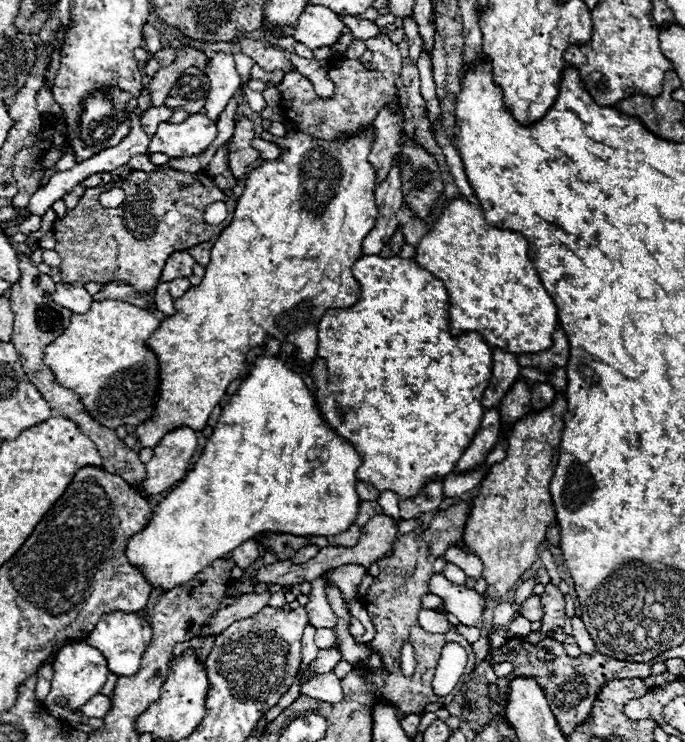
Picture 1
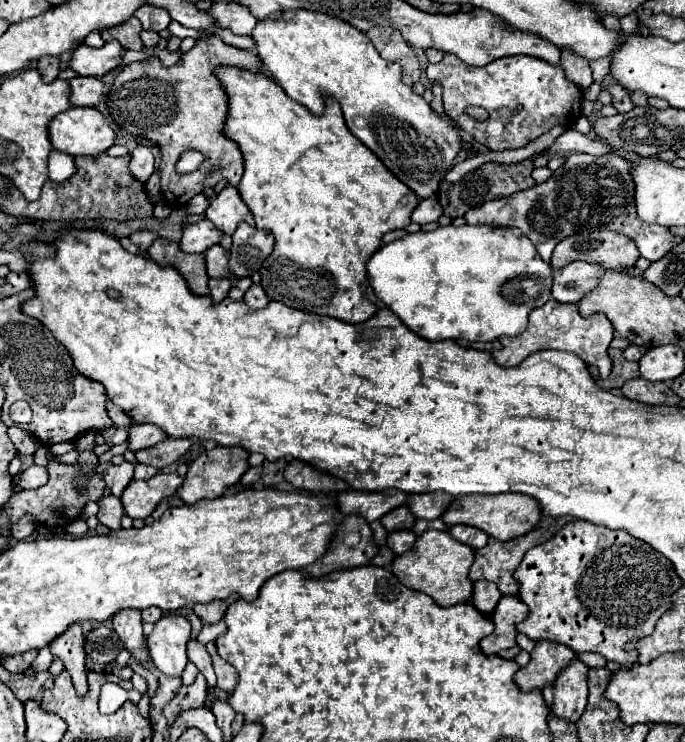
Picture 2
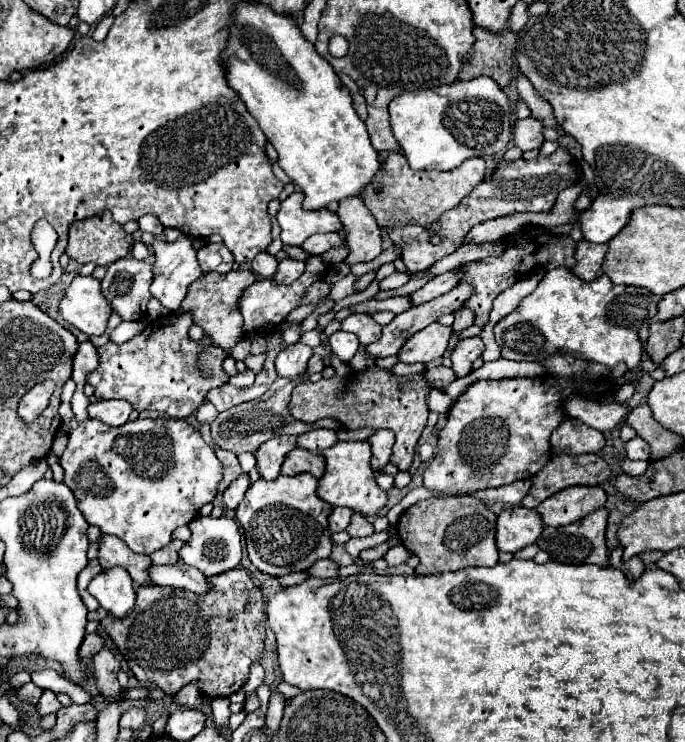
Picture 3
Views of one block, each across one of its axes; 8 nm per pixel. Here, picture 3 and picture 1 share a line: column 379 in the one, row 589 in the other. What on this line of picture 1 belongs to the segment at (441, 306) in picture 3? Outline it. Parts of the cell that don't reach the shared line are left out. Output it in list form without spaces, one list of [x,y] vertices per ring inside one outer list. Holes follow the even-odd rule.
[[[346,564],[346,566],[334,568],[330,572],[330,582],[340,588],[340,592],[346,600],[354,600],[358,594],[358,586],[366,574],[368,574],[366,568],[362,568],[358,564]]]

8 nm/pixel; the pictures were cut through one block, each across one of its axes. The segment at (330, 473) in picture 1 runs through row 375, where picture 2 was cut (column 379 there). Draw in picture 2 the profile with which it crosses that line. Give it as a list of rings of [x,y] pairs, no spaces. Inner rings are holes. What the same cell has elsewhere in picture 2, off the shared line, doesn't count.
[[[464,224],[464,226],[440,226],[432,232],[418,232],[418,234],[408,234],[400,240],[394,240],[386,246],[382,246],[380,250],[376,250],[368,264],[366,264],[366,270],[368,270],[368,280],[376,292],[376,296],[388,306],[392,308],[392,312],[412,330],[416,332],[418,336],[426,338],[426,340],[470,340],[470,342],[492,342],[496,340],[498,336],[518,336],[522,334],[526,328],[528,328],[528,314],[534,310],[534,308],[540,308],[544,306],[552,294],[552,268],[540,260],[534,244],[516,228],[502,228],[502,226],[492,226],[492,224],[478,224],[478,226],[470,226],[470,224]]]

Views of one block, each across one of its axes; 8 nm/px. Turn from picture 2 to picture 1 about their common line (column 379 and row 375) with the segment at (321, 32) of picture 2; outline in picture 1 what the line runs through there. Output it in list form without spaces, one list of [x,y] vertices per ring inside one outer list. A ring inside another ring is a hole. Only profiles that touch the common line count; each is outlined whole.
[[[120,300],[94,302],[84,316],[72,314],[70,326],[60,338],[44,348],[44,364],[52,370],[54,380],[64,388],[74,390],[82,398],[82,406],[98,424],[116,430],[118,426],[136,426],[144,422],[154,410],[158,390],[158,360],[146,346],[146,340],[160,326],[160,320],[138,306]]]

